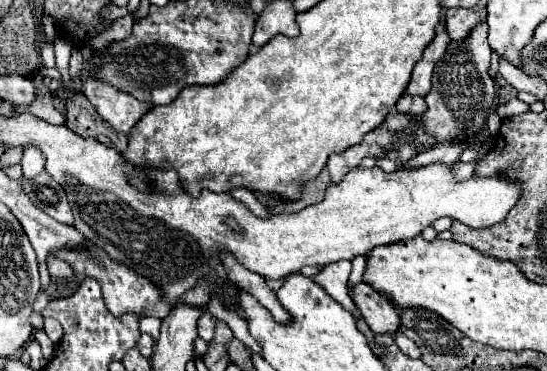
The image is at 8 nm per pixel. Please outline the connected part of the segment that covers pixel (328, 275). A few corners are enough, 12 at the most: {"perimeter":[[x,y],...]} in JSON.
{"perimeter":[[351,261],[329,263],[317,273],[323,289],[339,301],[371,335],[363,315],[349,297]]}

